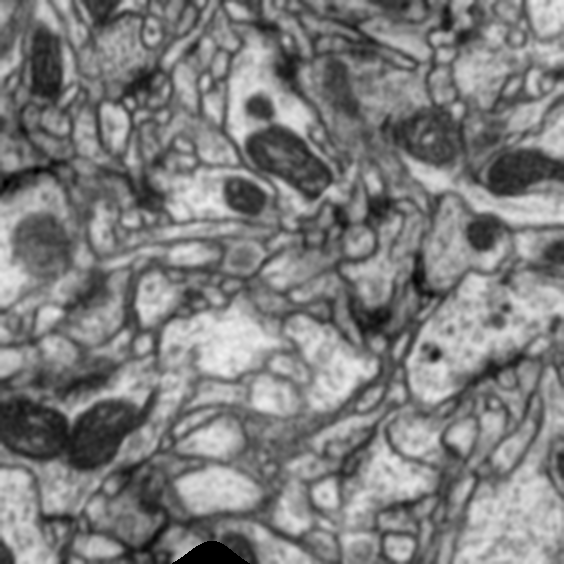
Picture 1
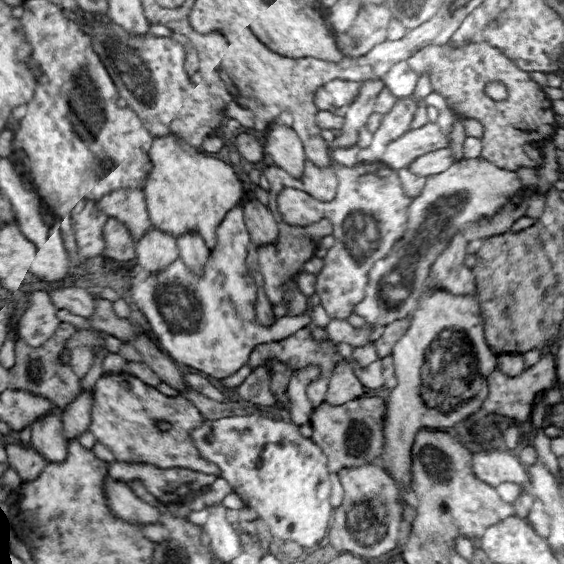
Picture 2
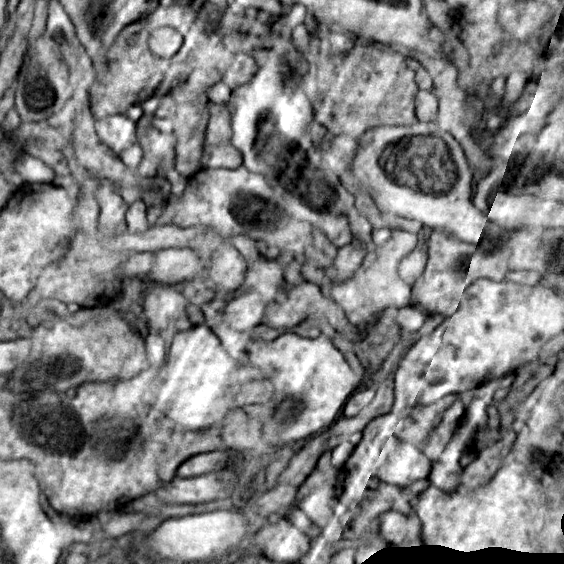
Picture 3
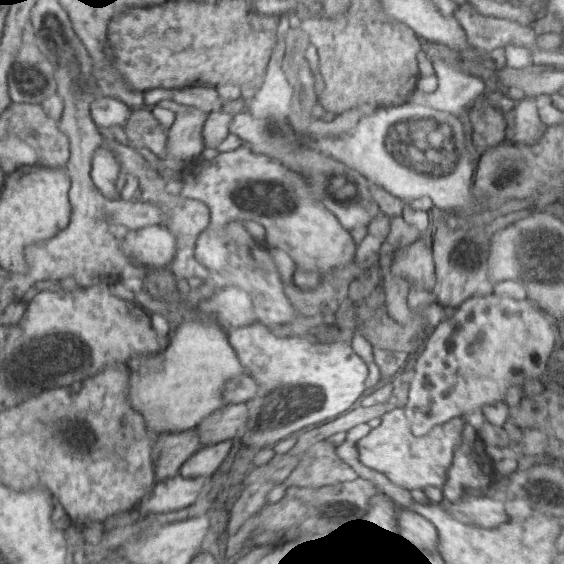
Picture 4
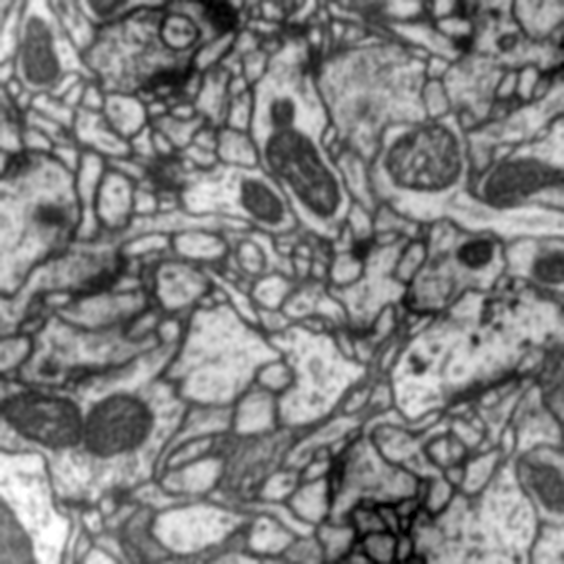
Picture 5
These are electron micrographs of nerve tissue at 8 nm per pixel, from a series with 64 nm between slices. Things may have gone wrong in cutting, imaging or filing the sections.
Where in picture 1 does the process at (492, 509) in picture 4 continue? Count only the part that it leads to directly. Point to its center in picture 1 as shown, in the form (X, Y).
(510, 452)

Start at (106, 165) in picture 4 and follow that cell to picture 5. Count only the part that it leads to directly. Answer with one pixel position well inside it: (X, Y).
(115, 199)

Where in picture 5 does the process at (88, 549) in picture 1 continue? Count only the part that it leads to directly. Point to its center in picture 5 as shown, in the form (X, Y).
(97, 560)

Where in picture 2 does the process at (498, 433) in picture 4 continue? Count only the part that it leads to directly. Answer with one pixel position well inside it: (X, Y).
(225, 546)

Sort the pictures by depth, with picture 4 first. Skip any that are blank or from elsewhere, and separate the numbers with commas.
4, 2, 3, 5, 1

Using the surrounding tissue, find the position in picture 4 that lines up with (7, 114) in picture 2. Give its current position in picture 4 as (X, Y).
(57, 522)

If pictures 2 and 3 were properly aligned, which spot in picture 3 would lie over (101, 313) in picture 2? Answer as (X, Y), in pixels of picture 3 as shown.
(281, 483)

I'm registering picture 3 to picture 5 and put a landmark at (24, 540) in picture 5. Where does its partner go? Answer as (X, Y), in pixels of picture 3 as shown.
(15, 552)

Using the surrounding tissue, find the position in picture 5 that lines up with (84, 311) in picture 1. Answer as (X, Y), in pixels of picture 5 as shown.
(96, 296)

